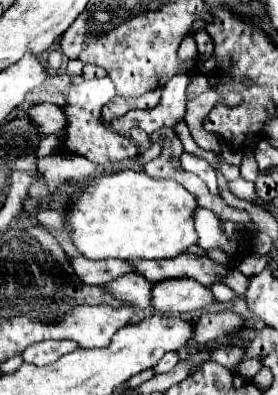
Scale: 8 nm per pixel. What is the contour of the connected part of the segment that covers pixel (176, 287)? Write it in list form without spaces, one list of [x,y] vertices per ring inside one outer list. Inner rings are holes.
[[[168,278],[152,284],[150,304],[162,314],[184,314],[210,306],[212,302],[214,296],[210,288],[200,286],[200,282],[192,278]]]

